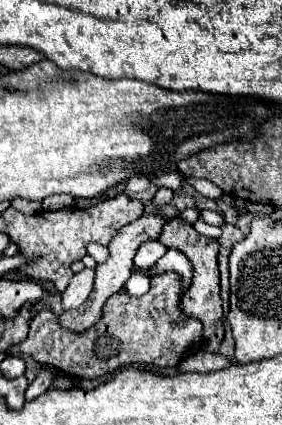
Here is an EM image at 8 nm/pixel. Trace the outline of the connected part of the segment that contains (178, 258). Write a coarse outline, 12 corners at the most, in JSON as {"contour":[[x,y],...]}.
{"contour":[[169,249],[157,263],[157,275],[175,271],[186,281],[192,280],[192,266],[185,253]]}

